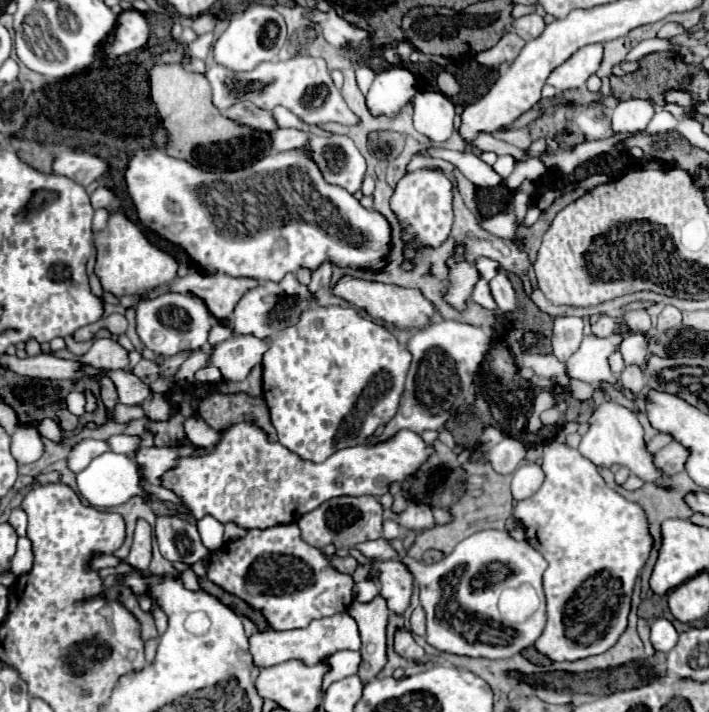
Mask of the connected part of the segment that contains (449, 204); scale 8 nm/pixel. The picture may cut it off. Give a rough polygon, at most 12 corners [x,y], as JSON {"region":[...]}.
{"region":[[439,169],[401,177],[391,209],[403,269],[453,227],[453,183]]}

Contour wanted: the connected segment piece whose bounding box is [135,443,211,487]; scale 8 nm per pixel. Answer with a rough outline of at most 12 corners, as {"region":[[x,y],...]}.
{"region":[[141,447],[139,473],[161,487],[179,457],[203,457],[209,447]]}

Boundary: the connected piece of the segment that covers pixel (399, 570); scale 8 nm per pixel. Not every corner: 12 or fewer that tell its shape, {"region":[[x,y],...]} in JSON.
{"region":[[381,561],[379,593],[405,615],[415,577],[405,563]]}

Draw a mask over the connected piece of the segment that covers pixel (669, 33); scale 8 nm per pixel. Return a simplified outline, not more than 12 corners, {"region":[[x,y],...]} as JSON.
{"region":[[665,23],[657,37],[673,39],[685,29],[677,23]]}

